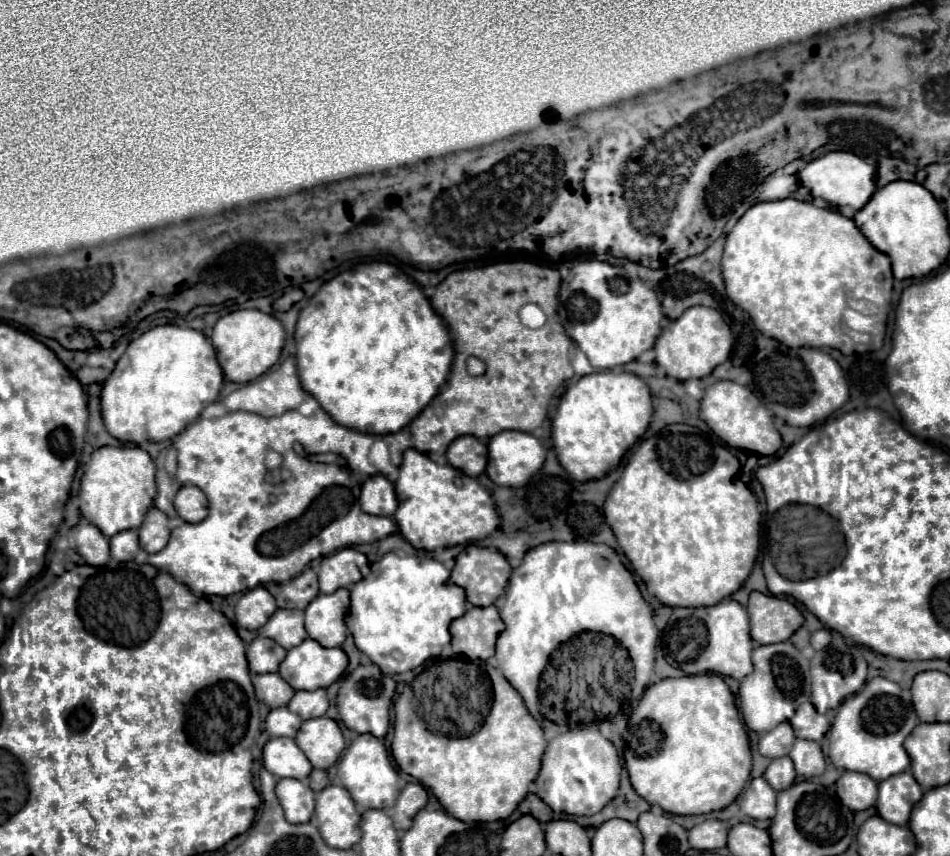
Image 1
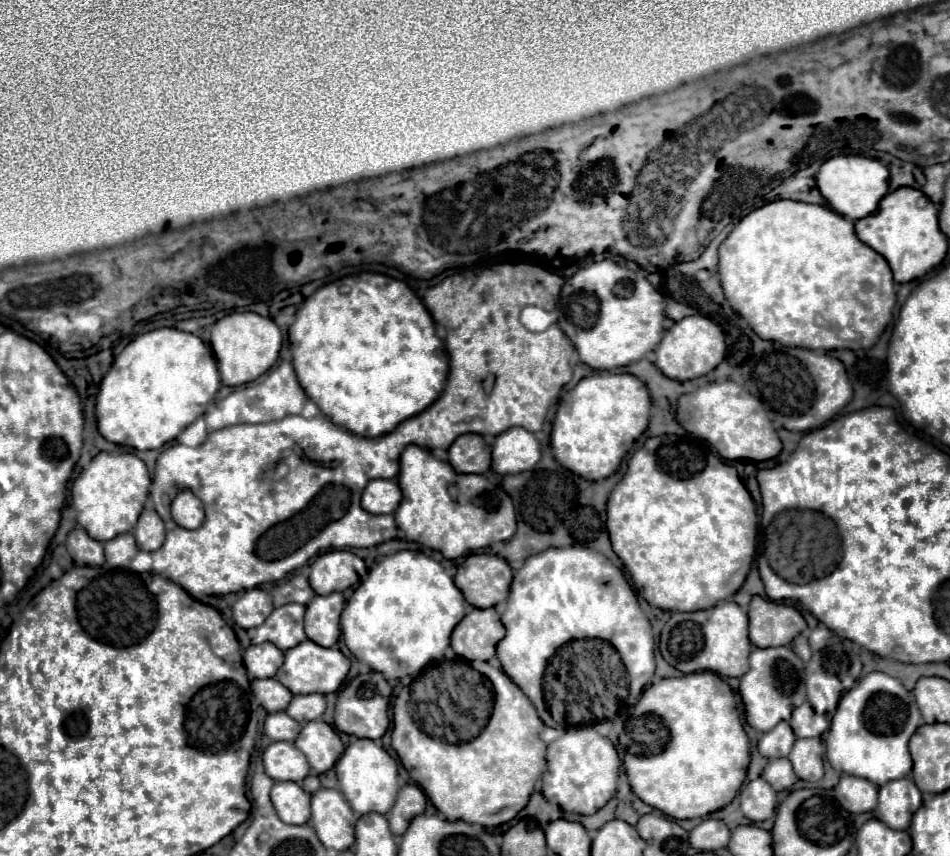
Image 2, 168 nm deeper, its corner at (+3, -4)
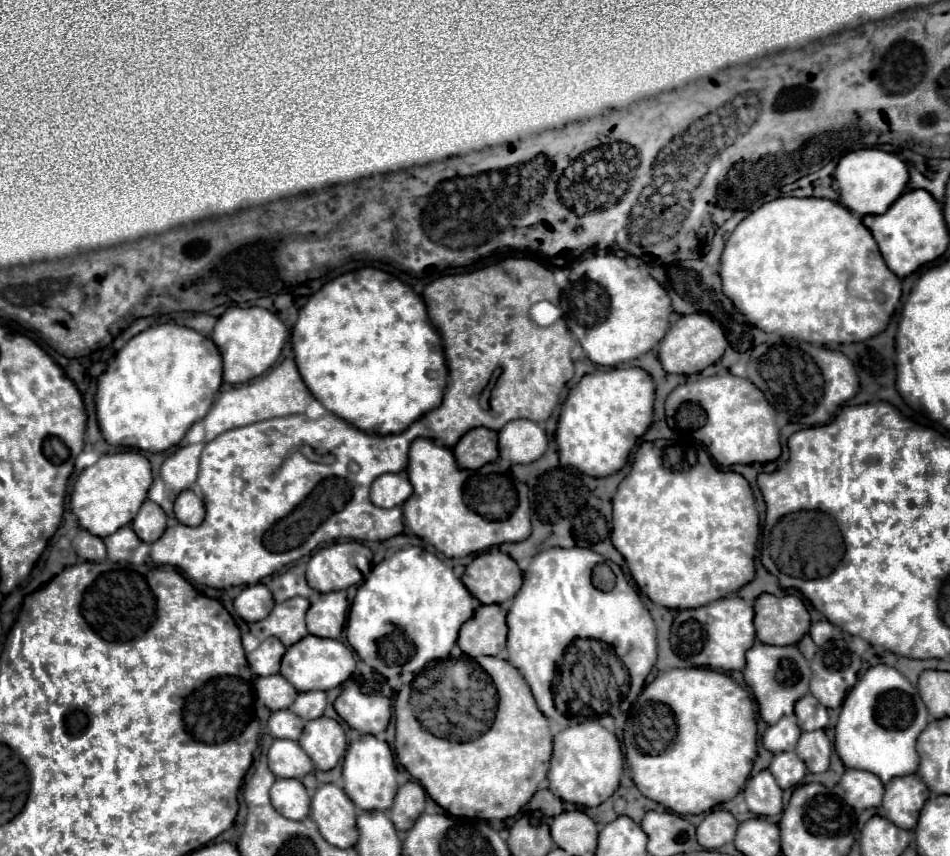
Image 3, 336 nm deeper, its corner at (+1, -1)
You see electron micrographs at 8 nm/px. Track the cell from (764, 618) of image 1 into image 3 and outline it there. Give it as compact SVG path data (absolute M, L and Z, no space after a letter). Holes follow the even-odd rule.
M761 595L753 603L757 639L767 645L795 645L809 631L809 613L795 595Z

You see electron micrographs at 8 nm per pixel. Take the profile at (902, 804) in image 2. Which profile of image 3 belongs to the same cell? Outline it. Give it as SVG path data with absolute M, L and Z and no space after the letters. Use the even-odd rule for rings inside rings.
M917 775L895 777L885 787L883 813L901 829L915 829L919 811L929 797L927 785Z

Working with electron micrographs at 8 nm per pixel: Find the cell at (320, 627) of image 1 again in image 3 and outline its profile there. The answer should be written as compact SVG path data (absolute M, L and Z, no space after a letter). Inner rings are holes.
M345 591L325 593L311 603L307 611L307 629L311 635L337 639L343 631L349 611L349 601Z

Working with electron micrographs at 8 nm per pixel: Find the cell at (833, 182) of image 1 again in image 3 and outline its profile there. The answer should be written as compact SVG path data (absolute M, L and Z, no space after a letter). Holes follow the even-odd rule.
M859 149L847 153L837 169L835 183L841 193L841 203L857 215L881 215L891 207L897 197L903 195L909 183L909 167L895 153L887 153L881 149Z

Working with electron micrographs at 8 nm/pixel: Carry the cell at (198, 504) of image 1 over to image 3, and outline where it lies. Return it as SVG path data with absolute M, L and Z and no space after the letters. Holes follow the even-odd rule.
M183 491L175 501L175 517L189 527L199 525L205 519L205 507L195 491Z

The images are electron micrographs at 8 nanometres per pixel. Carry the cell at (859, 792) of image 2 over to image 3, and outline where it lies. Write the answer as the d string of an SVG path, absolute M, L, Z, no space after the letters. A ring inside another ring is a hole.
M847 769L841 777L835 793L853 809L863 811L869 807L879 807L883 799L883 783L877 775L861 769Z

